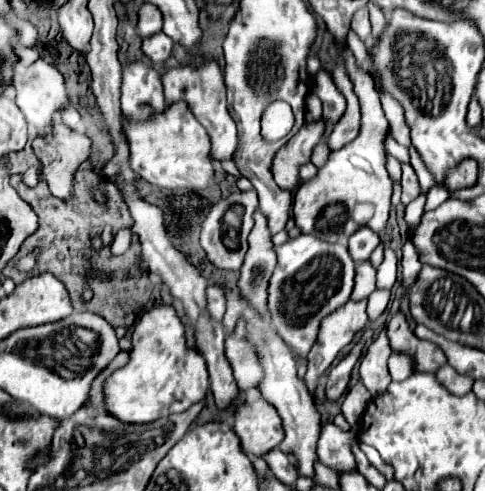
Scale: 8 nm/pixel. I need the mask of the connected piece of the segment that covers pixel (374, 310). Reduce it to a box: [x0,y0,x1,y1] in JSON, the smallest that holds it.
[367,289,391,323]

